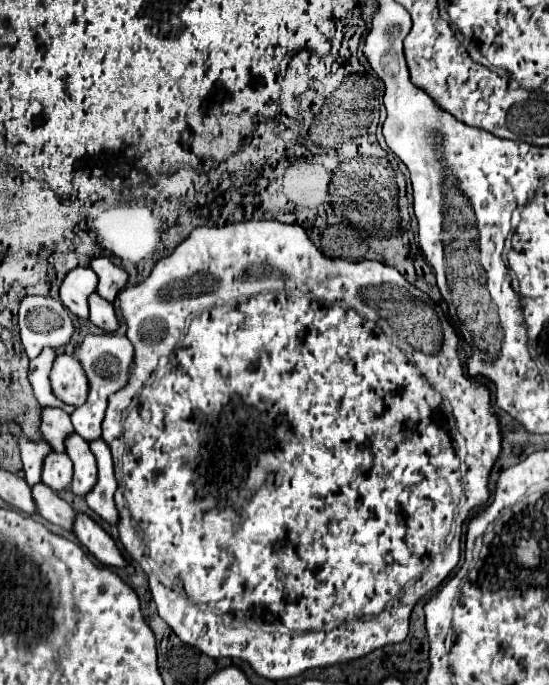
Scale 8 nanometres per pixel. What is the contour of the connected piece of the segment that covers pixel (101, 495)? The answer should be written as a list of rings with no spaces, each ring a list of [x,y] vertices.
[[[100,437],[90,443],[90,449],[98,461],[98,481],[96,481],[96,487],[92,487],[92,491],[86,495],[86,503],[102,519],[106,519],[108,523],[114,525],[118,519],[118,511],[116,511],[114,499],[112,499],[114,491],[116,491],[116,479],[114,479],[114,469],[112,469],[110,447]]]

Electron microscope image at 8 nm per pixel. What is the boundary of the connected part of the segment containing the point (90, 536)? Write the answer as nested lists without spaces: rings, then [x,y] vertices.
[[[76,513],[74,519],[74,535],[78,537],[78,541],[104,565],[116,565],[122,567],[126,565],[124,557],[120,555],[114,539],[88,515],[84,513]]]

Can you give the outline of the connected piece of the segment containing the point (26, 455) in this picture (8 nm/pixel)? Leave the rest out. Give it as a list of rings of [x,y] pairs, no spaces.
[[[24,435],[18,439],[18,447],[20,447],[22,463],[24,463],[26,481],[28,481],[28,485],[36,485],[40,481],[42,461],[52,451],[52,447],[48,443],[32,443],[32,439],[28,439]]]

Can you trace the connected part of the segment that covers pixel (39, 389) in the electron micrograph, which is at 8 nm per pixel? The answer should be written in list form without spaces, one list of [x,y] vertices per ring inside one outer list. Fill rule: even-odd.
[[[46,347],[36,359],[30,359],[30,365],[28,365],[28,381],[34,389],[34,397],[38,399],[40,405],[46,405],[46,407],[62,407],[64,411],[72,413],[74,407],[62,403],[60,399],[56,399],[52,395],[52,389],[50,389],[50,381],[48,381],[48,373],[50,373],[50,367],[52,367],[52,361],[54,361],[54,349]]]

